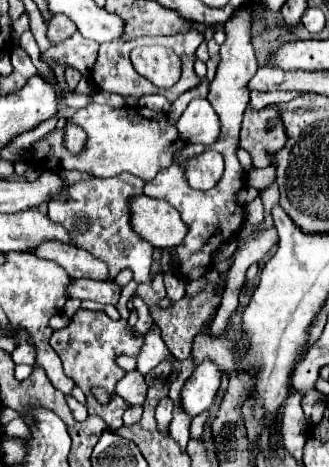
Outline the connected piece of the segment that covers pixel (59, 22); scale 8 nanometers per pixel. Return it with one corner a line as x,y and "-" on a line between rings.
54,16
48,24
48,40
50,42
62,42
68,36
72,36
76,32
76,24
72,24
72,20
68,20
66,16

